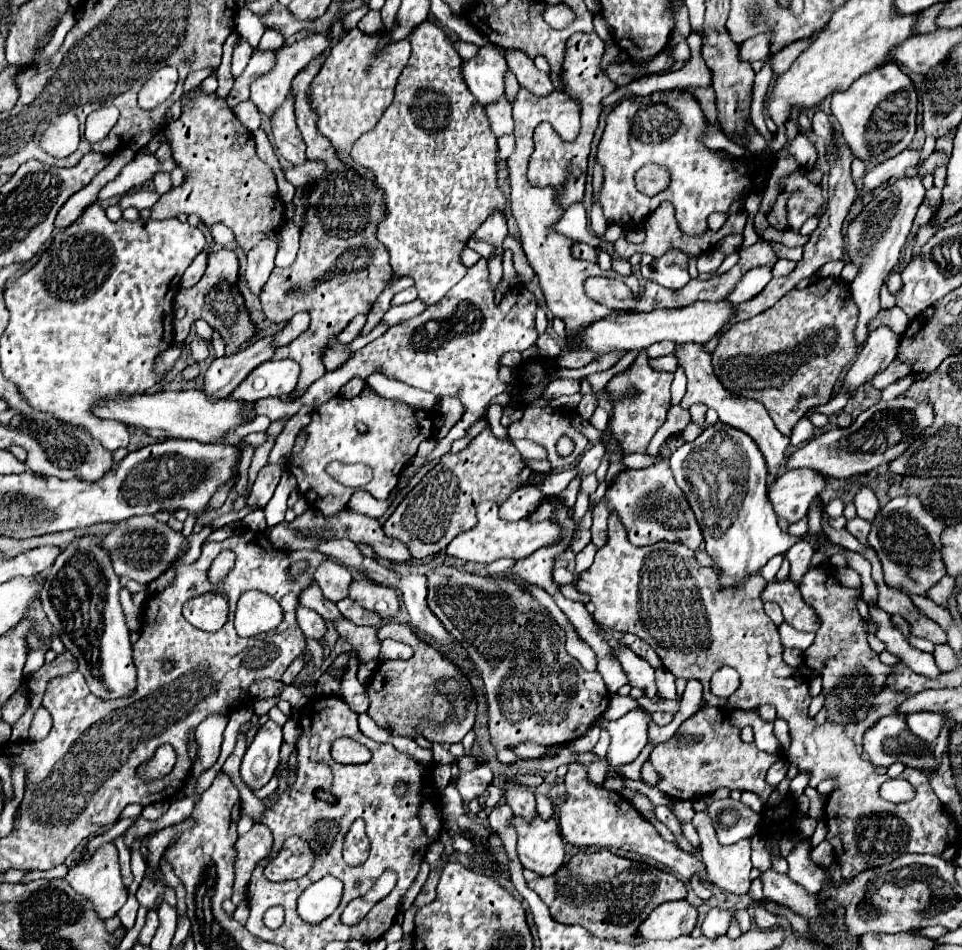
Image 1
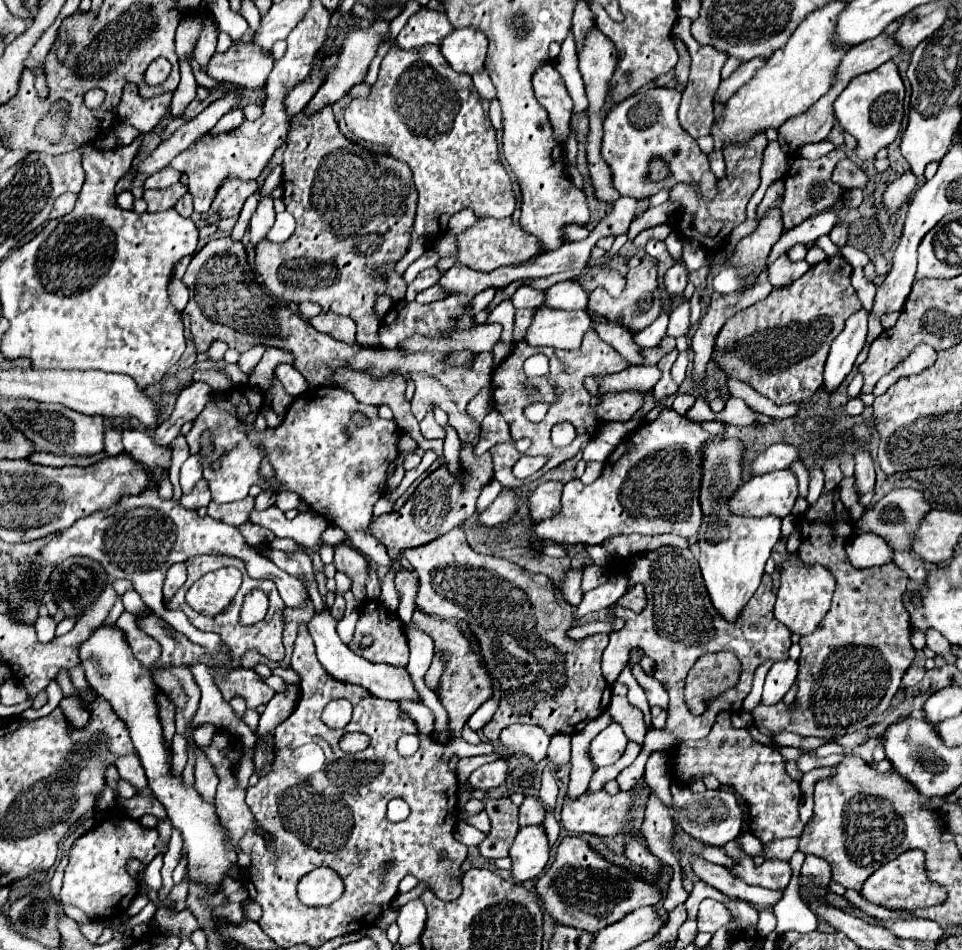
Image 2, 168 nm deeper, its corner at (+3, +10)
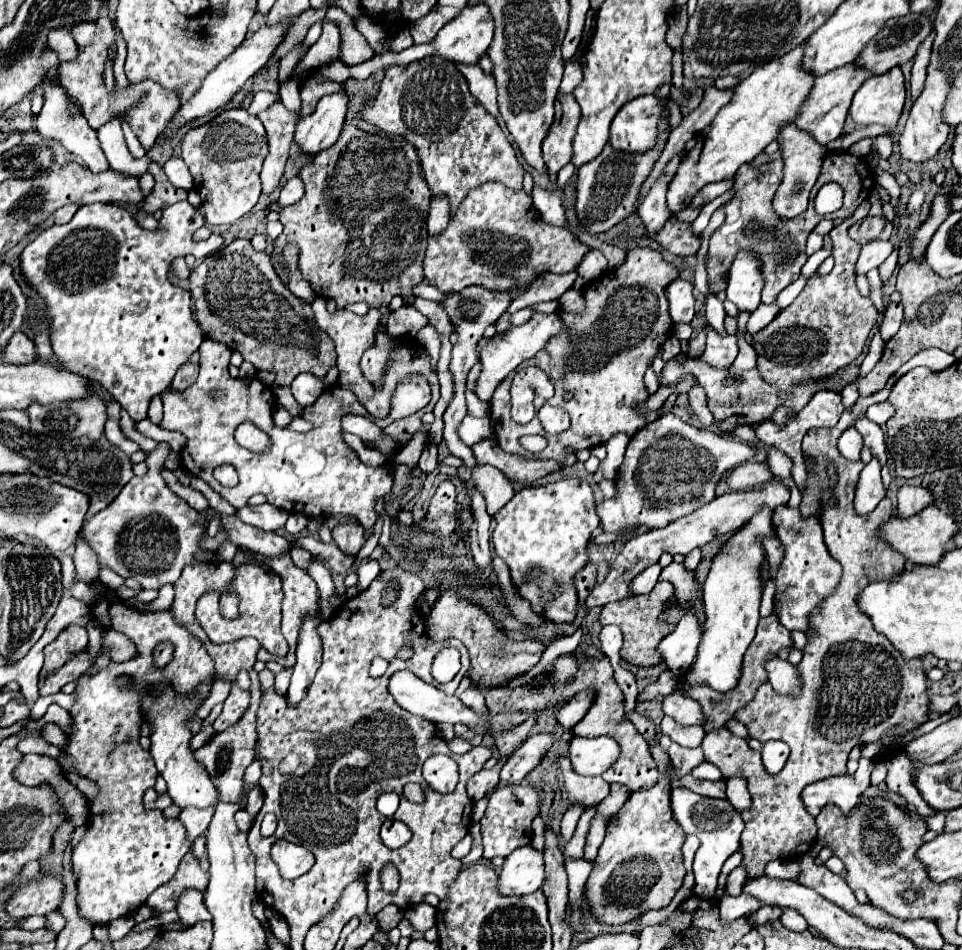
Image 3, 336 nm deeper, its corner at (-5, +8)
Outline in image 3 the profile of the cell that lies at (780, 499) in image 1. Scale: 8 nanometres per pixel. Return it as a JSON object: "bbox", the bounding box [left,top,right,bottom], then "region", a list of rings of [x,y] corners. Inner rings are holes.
{"bbox":[586,482,790,608],"region":[[[770,482],[764,490],[750,490],[750,492],[728,492],[716,500],[712,500],[706,506],[700,506],[698,510],[694,510],[694,514],[688,514],[686,518],[678,518],[678,522],[670,522],[670,526],[662,528],[662,530],[646,530],[646,532],[636,532],[628,538],[628,542],[624,544],[622,552],[614,558],[614,562],[610,564],[610,570],[606,574],[606,578],[590,592],[590,596],[586,598],[586,608],[596,608],[596,606],[604,606],[608,602],[620,602],[632,596],[630,590],[630,582],[634,580],[634,576],[638,576],[638,572],[646,570],[646,566],[652,566],[660,560],[660,556],[664,552],[676,556],[676,554],[688,554],[694,548],[702,548],[704,544],[712,542],[714,538],[730,532],[730,530],[738,530],[740,526],[744,526],[764,504],[770,506],[772,510],[786,504],[790,498],[790,490],[784,488],[782,484]]]}

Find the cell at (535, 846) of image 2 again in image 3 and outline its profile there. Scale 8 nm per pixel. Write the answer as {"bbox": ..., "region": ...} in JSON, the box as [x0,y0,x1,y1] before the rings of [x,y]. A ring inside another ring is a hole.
{"bbox":[498,844,544,896],"region":[[[530,844],[514,850],[498,874],[498,892],[524,896],[536,892],[544,882],[544,858]]]}

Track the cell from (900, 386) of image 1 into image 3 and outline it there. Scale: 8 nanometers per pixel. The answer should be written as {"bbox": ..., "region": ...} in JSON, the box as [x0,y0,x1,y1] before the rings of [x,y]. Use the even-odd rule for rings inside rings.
{"bbox":[856,416,887,464],"region":[[[864,416],[864,418],[860,418],[860,420],[856,422],[856,430],[862,434],[864,444],[866,444],[866,446],[870,446],[872,454],[876,454],[876,456],[878,456],[880,464],[886,464],[887,447],[882,428]]]}

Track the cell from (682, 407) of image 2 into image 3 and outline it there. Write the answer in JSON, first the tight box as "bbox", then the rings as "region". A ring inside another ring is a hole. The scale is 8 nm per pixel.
{"bbox":[688,384,712,426],"region":[[[700,384],[692,386],[688,396],[690,396],[690,410],[692,410],[694,418],[698,420],[698,424],[710,426],[712,424],[712,414],[710,414],[710,410],[706,406],[706,392],[702,390],[702,386]]]}

